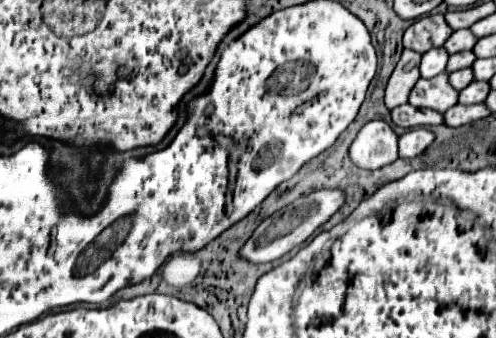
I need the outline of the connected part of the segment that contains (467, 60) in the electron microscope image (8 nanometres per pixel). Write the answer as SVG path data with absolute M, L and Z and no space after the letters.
M461 51L461 53L455 53L449 57L449 63L447 63L447 71L453 73L453 71L459 71L459 69L465 69L465 67L471 67L473 61L475 61L475 53L473 51Z

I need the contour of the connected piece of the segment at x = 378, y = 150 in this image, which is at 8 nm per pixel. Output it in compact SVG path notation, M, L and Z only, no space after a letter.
M381 119L369 121L351 145L351 159L361 169L381 169L399 159L399 135Z

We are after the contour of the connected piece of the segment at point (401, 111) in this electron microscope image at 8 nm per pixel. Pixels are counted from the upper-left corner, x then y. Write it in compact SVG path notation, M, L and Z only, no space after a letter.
M409 103L395 107L391 111L391 117L399 127L431 127L443 123L443 113L437 113L433 109L417 109Z

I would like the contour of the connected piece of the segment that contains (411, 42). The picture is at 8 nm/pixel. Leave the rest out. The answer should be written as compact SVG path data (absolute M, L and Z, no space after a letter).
M425 15L417 19L403 35L403 45L417 53L427 53L433 47L441 47L453 29L447 25L443 15Z

